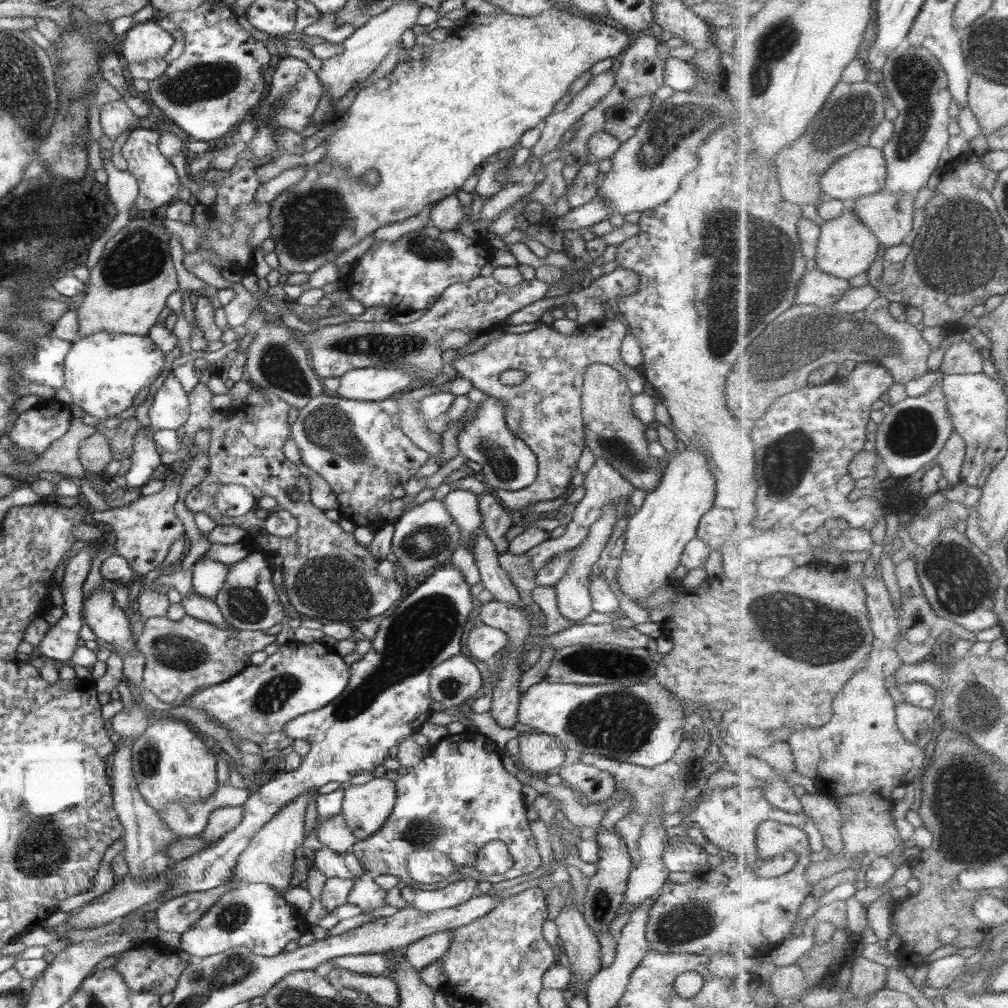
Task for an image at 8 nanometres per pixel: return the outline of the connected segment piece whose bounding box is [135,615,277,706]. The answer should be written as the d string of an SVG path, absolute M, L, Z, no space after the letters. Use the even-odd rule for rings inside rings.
M188 615L184 616L182 620L178 620L178 622L170 620L167 616L147 618L144 622L144 630L142 630L142 634L135 643L138 651L145 656L142 685L162 702L180 706L196 688L206 688L201 686L215 685L222 681L226 682L226 680L238 675L239 672L242 672L251 664L250 656L254 652L264 651L268 645L274 644L276 640L277 636L268 636L264 631L234 630L234 628L230 631L220 630L213 624L202 622L202 620Z

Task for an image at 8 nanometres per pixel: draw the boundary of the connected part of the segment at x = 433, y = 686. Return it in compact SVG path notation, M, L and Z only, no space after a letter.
M462 653L441 662L430 673L429 693L436 700L450 708L472 699L482 688L480 670L472 660Z

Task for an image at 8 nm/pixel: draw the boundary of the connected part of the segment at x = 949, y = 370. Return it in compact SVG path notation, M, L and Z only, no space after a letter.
M962 340L955 343L947 350L942 366L946 375L982 373L986 366L986 358L982 354L981 347L975 342Z

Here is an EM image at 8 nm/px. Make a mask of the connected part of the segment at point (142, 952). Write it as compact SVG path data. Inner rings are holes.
M147 940L138 944L132 950L112 954L116 957L116 962L112 970L116 970L123 975L126 985L135 992L152 992L157 996L172 993L177 986L177 981L188 965L188 960L182 960L177 954L177 950L165 945L159 940Z

